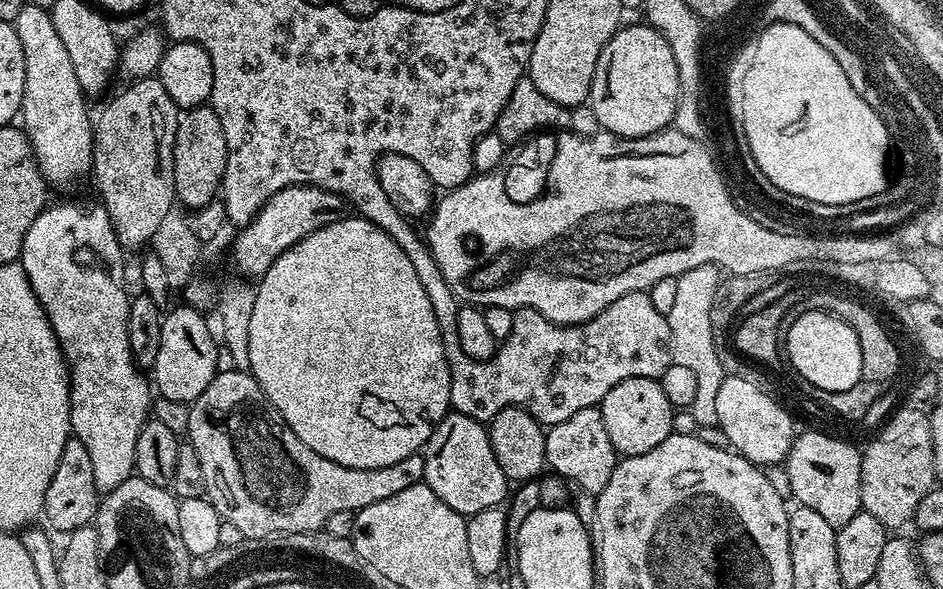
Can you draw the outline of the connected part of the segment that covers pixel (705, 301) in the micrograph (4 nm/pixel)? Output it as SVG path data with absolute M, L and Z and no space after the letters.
M715 264L694 266L694 270L686 270L676 277L678 291L674 307L668 315L670 326L670 350L672 362L678 366L686 366L694 370L696 375L696 397L690 409L690 415L704 428L717 427L716 415L718 414L718 390L722 386L725 374L721 363L718 362L717 351L714 350L713 331L710 326L710 306L713 305L714 292L722 279L721 269Z

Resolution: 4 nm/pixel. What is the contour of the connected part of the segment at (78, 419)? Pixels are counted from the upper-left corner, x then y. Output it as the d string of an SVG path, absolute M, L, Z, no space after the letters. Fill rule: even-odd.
M68 200L65 204L49 203L38 214L38 218L34 218L34 226L30 226L30 230L26 230L26 238L22 242L22 250L20 251L19 264L24 268L26 278L30 282L30 286L34 290L34 294L38 298L38 302L43 306L45 314L48 316L50 326L54 330L54 334L60 343L60 349L64 355L64 359L68 361L68 370L70 373L70 422L72 423L71 435L82 442L82 446L86 446L86 451L90 454L90 463L94 469L94 486L102 493L107 494L110 490L114 490L118 486L122 486L122 482L126 482L126 478L130 478L136 472L136 451L138 450L138 438L145 420L149 419L150 409L154 403L154 392L150 387L145 373L138 367L132 357L130 350L130 342L126 334L126 318L128 317L128 301L130 293L124 289L124 272L120 269L120 263L123 262L125 253L120 247L118 238L114 234L114 226L110 222L110 214L106 214L103 204L93 202L93 204L75 204L74 201Z

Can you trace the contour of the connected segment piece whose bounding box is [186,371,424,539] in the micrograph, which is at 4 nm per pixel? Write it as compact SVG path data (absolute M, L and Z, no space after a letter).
M249 371L216 374L210 386L206 386L190 405L186 440L198 453L198 463L206 477L207 500L216 507L221 520L238 526L244 537L250 539L262 538L277 530L318 531L323 529L330 514L341 510L361 512L366 506L374 506L374 502L383 502L401 490L410 490L410 486L421 483L424 478L424 457L420 452L410 454L410 458L401 458L391 466L377 468L351 468L330 462L330 458L322 458L322 454L314 454L314 450L286 426L286 418L274 410Z

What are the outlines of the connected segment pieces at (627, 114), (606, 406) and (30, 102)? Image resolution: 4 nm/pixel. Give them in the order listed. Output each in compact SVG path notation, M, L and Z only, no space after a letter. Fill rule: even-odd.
M639 22L629 26L621 26L612 35L610 42L602 50L598 58L598 66L594 70L594 82L590 103L594 114L598 114L598 122L605 132L613 132L615 136L626 138L642 138L655 132L663 132L673 123L676 103L679 98L678 65L674 63L674 54L670 50L670 42L651 28L647 22Z
M626 378L626 382L618 382L618 386L606 394L598 407L606 426L606 434L610 434L610 442L621 457L646 454L646 450L654 450L658 442L673 435L674 410L670 402L666 402L666 394L662 394L659 379Z
M25 3L14 23L26 62L20 111L22 127L32 144L32 155L49 185L72 184L83 176L87 177L92 170L94 120L91 115L88 117L84 91L78 86L66 46L62 38L58 38L58 30L54 30L49 9Z

